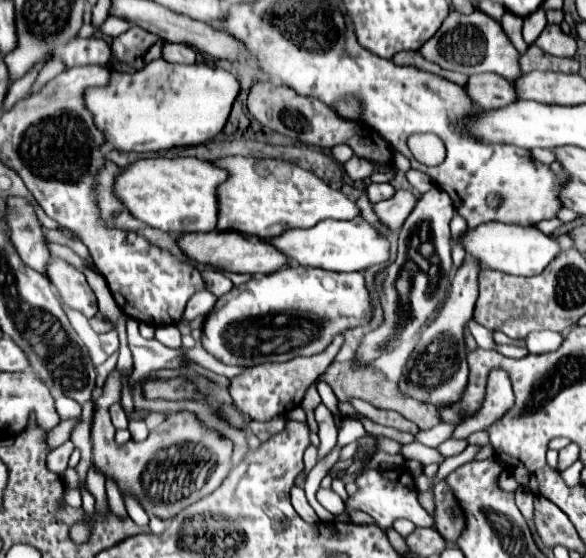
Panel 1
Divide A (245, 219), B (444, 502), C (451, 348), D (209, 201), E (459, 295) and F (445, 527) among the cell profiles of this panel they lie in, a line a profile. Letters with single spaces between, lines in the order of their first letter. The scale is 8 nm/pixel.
A
B F
C E
D

